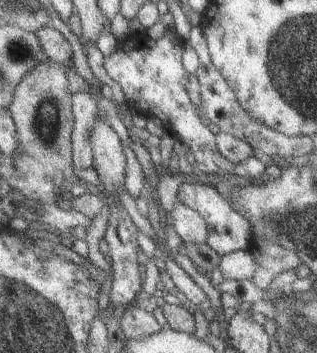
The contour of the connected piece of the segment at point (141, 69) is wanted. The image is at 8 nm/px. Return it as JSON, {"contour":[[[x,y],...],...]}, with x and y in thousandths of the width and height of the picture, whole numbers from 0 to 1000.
{"contour":[[[527,74],[514,99],[489,113],[464,110],[457,93],[413,88],[413,96],[366,127],[356,150],[325,159],[325,195],[338,218],[375,241],[391,292],[413,314],[457,331],[502,334],[527,374],[590,408],[615,450],[609,479],[618,490],[748,496],[798,516],[833,510],[830,467],[817,450],[792,442],[748,462],[716,456],[688,431],[672,377],[628,340],[618,303],[584,261],[580,244],[596,207],[571,184],[574,116],[549,74]]]}

